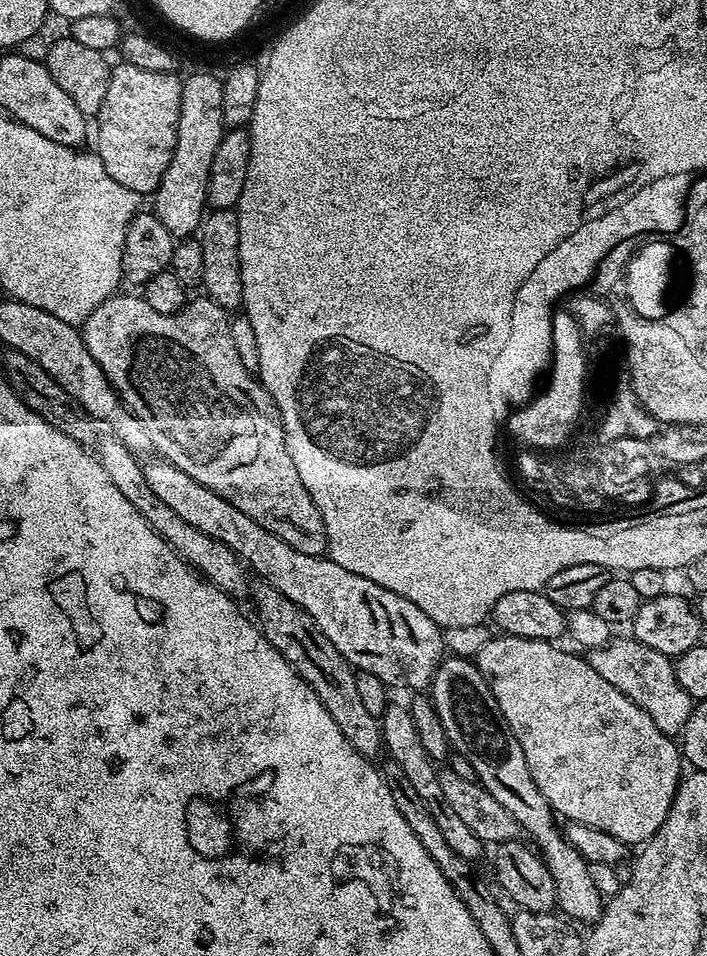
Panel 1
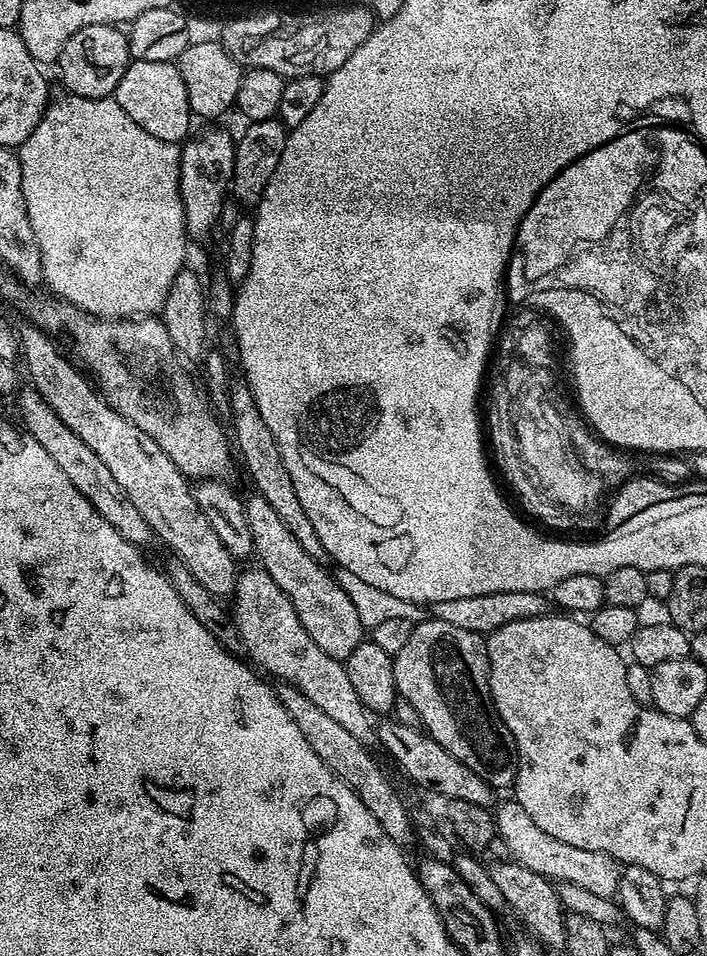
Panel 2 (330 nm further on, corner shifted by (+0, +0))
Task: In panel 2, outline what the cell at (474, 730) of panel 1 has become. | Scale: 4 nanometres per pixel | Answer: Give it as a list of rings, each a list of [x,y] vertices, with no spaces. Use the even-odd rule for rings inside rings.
[[[428,618],[413,627],[410,642],[398,650],[392,665],[396,691],[417,710],[423,731],[493,789],[511,789],[518,770],[516,743],[492,704],[485,641],[470,630]]]

